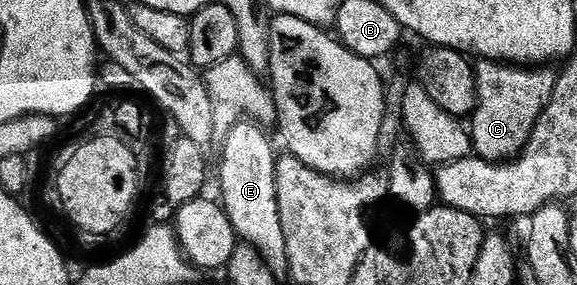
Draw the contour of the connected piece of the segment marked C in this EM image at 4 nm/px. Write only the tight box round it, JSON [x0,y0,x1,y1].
[471,61,558,161]

